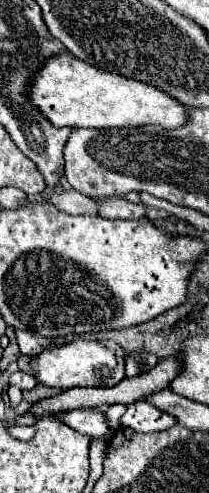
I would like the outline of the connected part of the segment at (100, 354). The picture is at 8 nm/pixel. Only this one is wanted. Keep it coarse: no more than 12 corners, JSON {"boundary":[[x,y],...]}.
{"boundary":[[112,340],[44,350],[32,370],[44,386],[116,386],[126,350]]}

